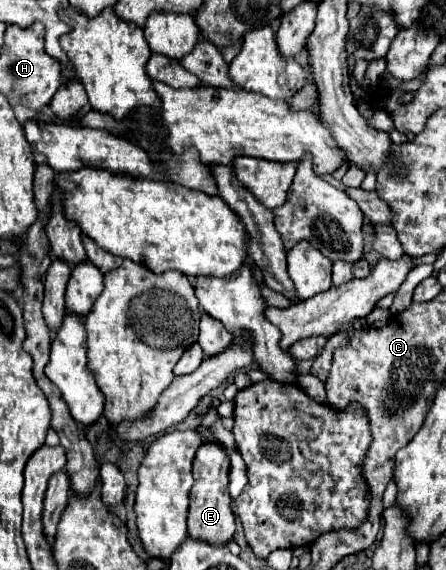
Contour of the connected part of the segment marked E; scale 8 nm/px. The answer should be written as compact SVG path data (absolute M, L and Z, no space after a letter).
M199 427L197 431L205 437L205 443L201 443L201 447L197 449L197 455L193 459L195 485L191 487L191 493L189 493L191 505L189 505L187 529L189 529L189 537L193 537L193 539L207 539L211 543L225 545L233 537L233 533L235 533L235 515L231 511L231 497L229 497L229 455L227 455L225 447L221 443L217 443L217 437L211 433L211 429Z

